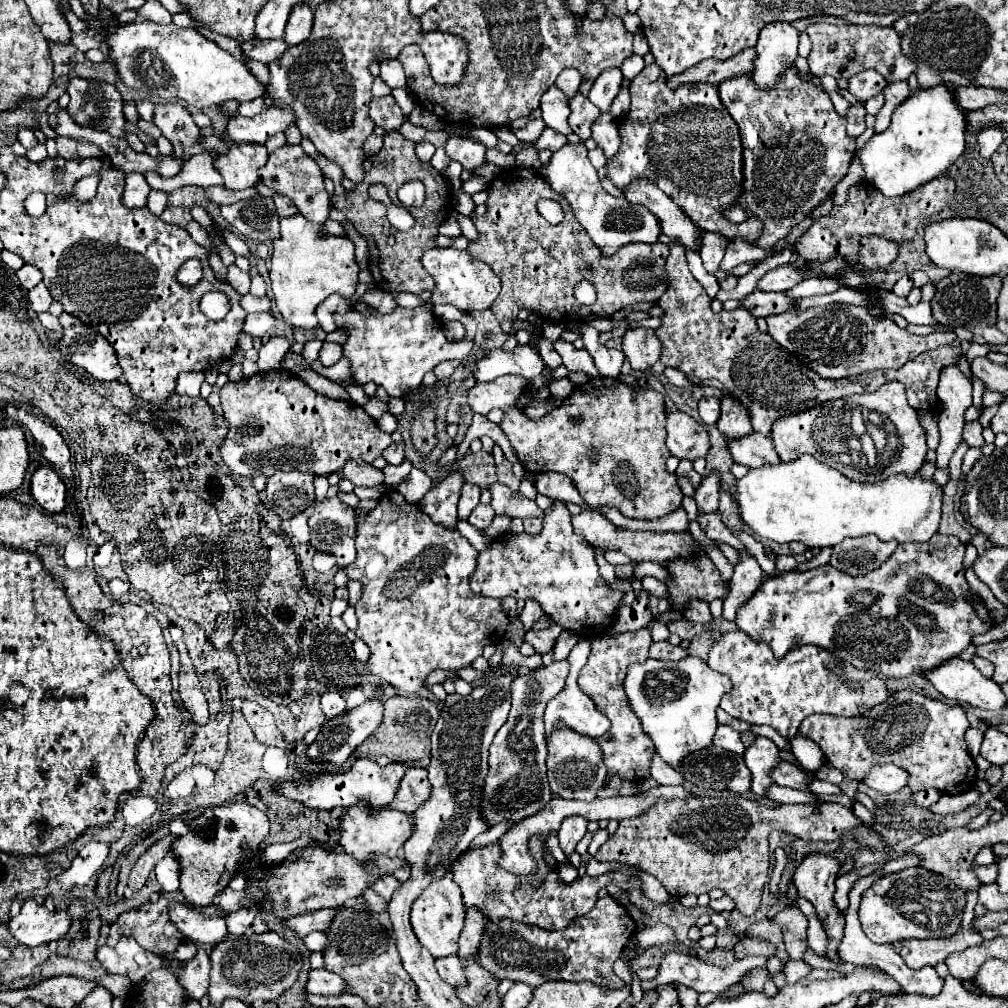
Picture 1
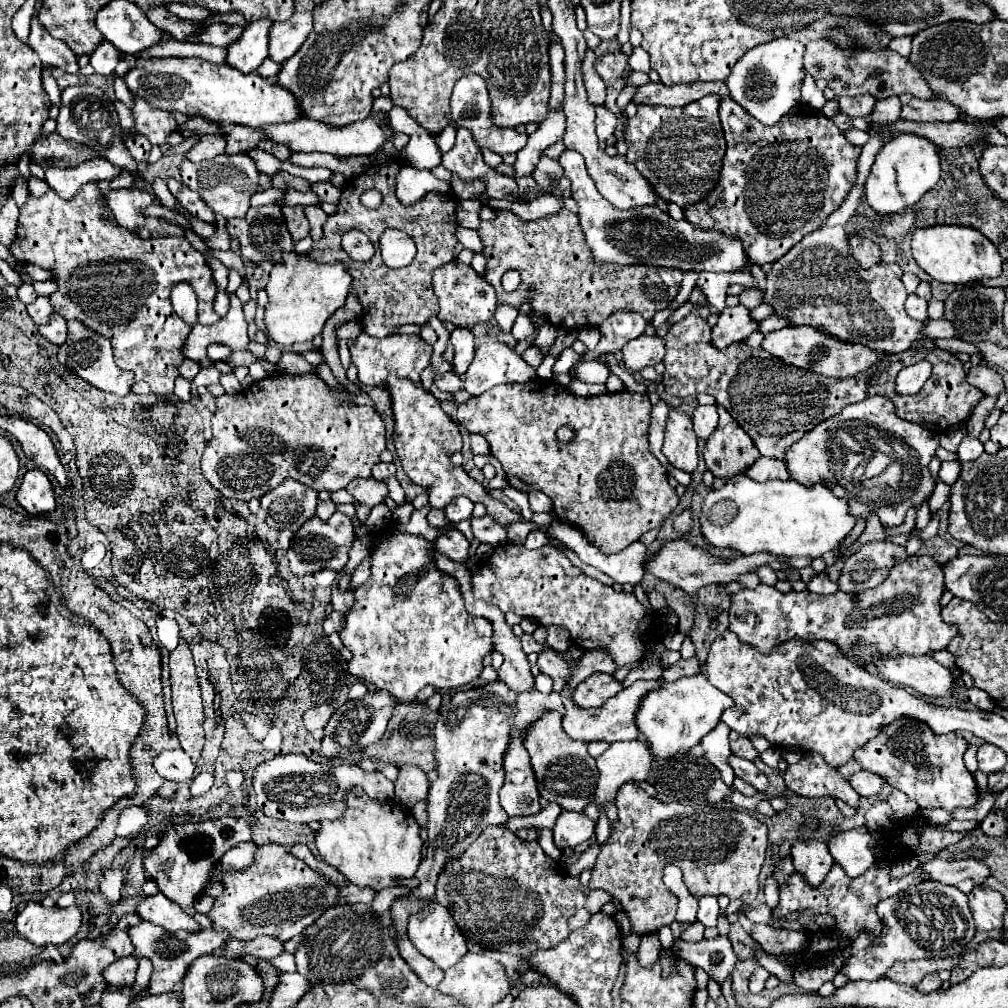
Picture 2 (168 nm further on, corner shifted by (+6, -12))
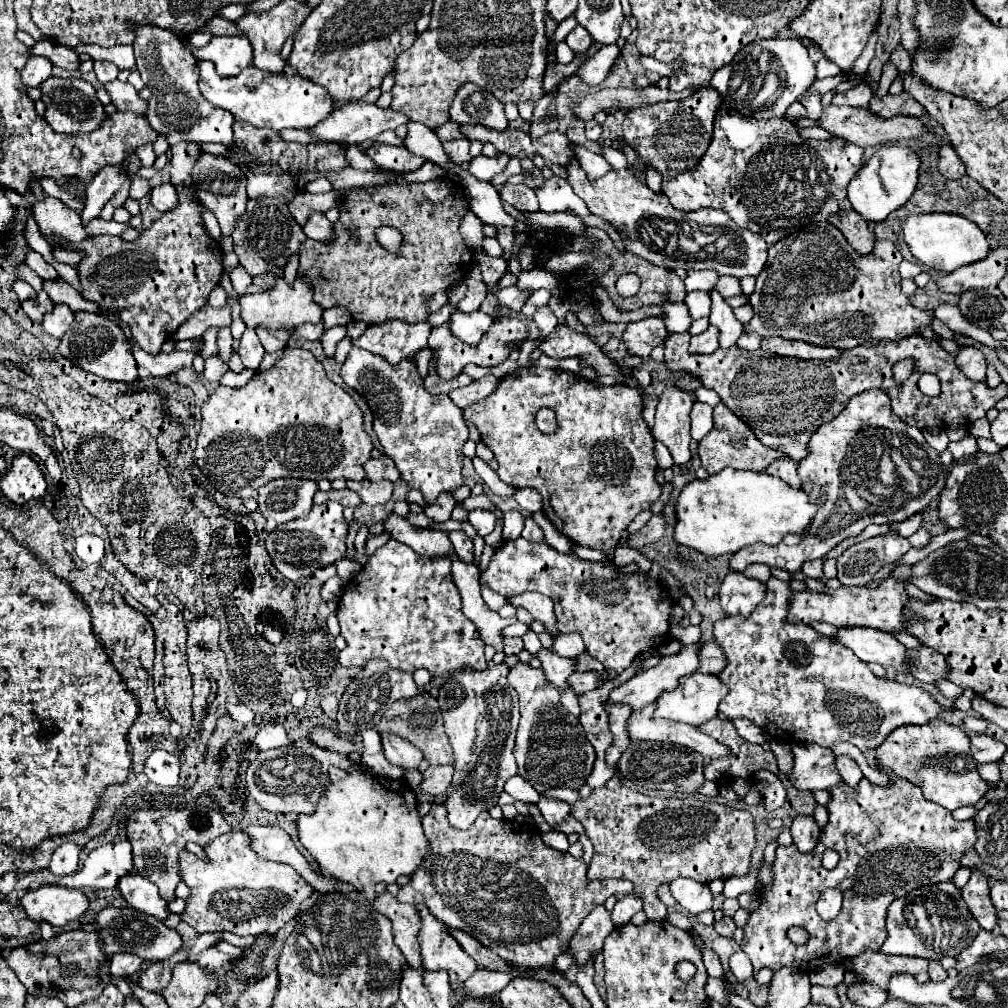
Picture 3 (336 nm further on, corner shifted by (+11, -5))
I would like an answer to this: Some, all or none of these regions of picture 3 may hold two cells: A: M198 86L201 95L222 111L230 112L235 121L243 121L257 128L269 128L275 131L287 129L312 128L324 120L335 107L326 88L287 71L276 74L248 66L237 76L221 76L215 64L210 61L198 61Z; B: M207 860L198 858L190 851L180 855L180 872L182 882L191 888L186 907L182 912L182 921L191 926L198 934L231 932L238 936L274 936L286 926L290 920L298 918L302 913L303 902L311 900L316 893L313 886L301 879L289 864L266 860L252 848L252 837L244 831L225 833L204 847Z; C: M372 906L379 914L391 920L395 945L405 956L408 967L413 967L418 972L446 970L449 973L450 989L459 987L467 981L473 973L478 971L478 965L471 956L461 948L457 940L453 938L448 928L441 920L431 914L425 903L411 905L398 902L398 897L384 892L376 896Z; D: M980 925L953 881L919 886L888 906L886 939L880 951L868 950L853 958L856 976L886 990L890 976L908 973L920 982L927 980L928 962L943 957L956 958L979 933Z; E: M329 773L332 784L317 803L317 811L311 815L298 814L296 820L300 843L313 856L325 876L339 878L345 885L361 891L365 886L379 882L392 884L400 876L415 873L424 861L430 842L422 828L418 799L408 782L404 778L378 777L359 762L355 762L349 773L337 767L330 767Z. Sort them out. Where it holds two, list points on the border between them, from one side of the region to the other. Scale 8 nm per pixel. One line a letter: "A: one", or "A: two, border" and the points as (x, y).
A: one
B: one
C: two, border (415, 905), (414, 907), (419, 919), (416, 940), (419, 945), (424, 970)
D: two, border (880, 951), (885, 954), (924, 957), (929, 961)
E: one

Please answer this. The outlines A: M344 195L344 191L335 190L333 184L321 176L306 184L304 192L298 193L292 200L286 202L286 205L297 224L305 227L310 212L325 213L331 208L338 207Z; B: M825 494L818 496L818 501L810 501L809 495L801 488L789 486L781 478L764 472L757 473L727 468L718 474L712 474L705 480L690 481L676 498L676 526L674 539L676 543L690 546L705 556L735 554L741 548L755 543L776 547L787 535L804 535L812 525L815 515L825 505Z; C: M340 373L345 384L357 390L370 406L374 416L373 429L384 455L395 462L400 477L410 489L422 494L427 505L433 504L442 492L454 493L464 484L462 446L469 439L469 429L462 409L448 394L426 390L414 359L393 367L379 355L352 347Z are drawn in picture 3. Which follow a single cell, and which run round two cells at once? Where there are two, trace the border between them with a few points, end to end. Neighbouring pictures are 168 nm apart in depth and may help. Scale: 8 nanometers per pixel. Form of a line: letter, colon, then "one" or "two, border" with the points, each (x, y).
A: two, border (333, 189), (326, 193), (304, 191)
B: one
C: one

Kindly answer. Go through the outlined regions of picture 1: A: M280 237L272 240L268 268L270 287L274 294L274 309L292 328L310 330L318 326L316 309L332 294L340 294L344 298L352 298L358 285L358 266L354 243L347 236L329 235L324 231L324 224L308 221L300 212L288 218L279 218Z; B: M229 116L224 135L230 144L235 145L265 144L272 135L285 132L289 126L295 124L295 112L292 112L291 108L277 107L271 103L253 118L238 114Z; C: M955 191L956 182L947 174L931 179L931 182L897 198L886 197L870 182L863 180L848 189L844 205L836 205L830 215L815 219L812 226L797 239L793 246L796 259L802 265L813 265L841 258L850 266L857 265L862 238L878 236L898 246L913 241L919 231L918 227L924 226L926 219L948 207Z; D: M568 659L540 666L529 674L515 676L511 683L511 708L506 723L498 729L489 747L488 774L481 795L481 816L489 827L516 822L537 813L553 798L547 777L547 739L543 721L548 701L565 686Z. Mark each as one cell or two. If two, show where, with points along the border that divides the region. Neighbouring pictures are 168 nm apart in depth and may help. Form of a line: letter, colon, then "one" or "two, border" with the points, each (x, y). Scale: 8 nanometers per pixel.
A: one
B: one
C: one
D: one

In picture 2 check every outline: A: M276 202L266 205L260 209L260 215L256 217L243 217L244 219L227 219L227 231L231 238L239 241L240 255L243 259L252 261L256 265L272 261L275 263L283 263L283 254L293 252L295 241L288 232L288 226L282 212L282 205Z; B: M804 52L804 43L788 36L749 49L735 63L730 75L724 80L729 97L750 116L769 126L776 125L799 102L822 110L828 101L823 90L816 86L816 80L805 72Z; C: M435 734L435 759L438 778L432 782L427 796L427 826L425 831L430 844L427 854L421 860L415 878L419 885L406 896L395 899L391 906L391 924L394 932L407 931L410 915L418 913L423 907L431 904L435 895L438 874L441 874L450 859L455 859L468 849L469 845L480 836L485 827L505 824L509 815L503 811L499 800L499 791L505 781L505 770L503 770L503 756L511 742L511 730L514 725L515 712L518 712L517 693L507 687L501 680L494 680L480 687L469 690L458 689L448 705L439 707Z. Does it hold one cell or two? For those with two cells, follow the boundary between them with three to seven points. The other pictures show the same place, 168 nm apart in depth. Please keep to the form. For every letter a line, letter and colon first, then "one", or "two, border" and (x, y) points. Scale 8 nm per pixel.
A: one
B: two, border (806, 73), (800, 88), (801, 101)
C: one

